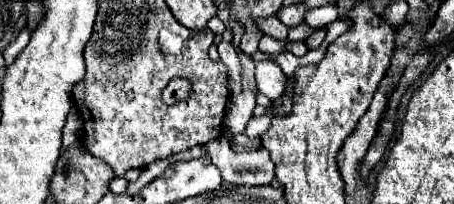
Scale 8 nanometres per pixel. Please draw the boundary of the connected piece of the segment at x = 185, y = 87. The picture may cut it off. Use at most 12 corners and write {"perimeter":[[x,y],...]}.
{"perimeter":[[173,80],[163,90],[165,102],[179,102],[191,94],[187,80]]}

